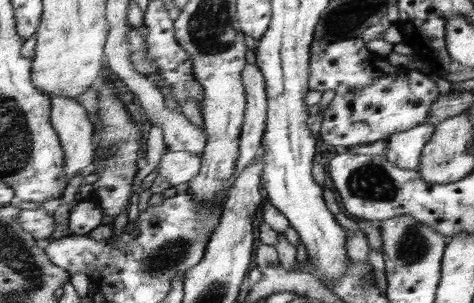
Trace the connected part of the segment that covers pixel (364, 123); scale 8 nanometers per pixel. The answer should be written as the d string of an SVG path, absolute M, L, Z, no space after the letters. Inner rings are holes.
M357 37L336 41L324 47L323 53L312 55L309 73L310 90L322 94L335 91L337 95L323 114L321 140L339 150L385 140L393 133L425 124L430 107L440 97L428 74L393 65L389 57L375 54Z

